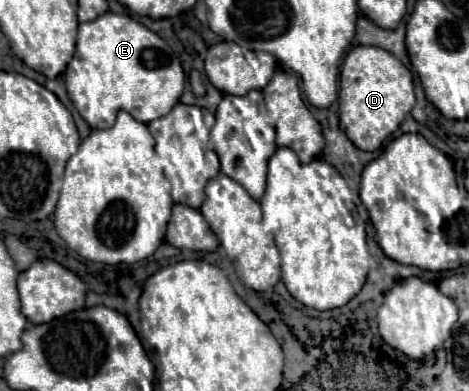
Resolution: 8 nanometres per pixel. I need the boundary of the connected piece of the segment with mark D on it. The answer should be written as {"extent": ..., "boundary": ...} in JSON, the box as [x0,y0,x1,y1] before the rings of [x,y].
{"extent":[339,45,416,151],"boundary":[[[354,45],[339,79],[340,129],[362,151],[376,151],[400,127],[416,103],[414,77],[392,53],[372,45]]]}

